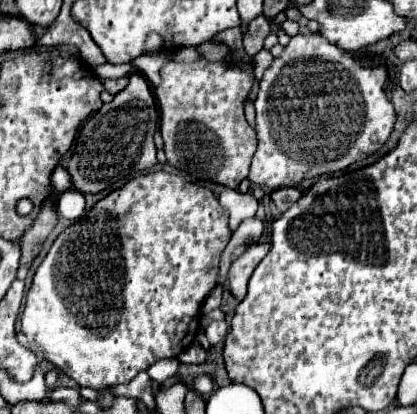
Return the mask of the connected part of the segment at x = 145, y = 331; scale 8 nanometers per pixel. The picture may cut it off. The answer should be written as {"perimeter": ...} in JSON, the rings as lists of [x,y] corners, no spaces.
{"perimeter":[[[162,170],[132,178],[68,226],[38,266],[22,312],[22,332],[28,336],[32,352],[60,368],[82,388],[92,390],[126,384],[154,362],[176,358],[196,340],[200,306],[216,286],[220,254],[230,236],[228,212],[218,204],[212,190]]]}

